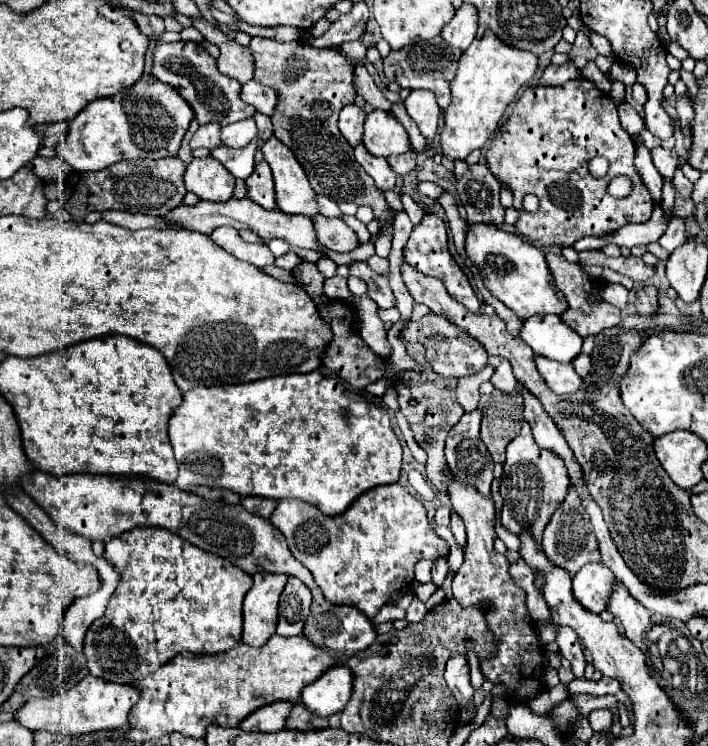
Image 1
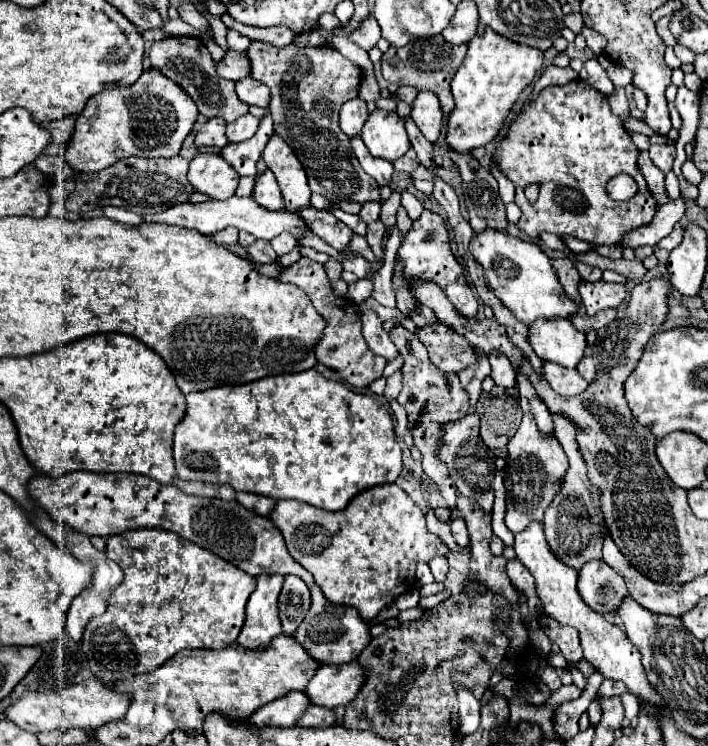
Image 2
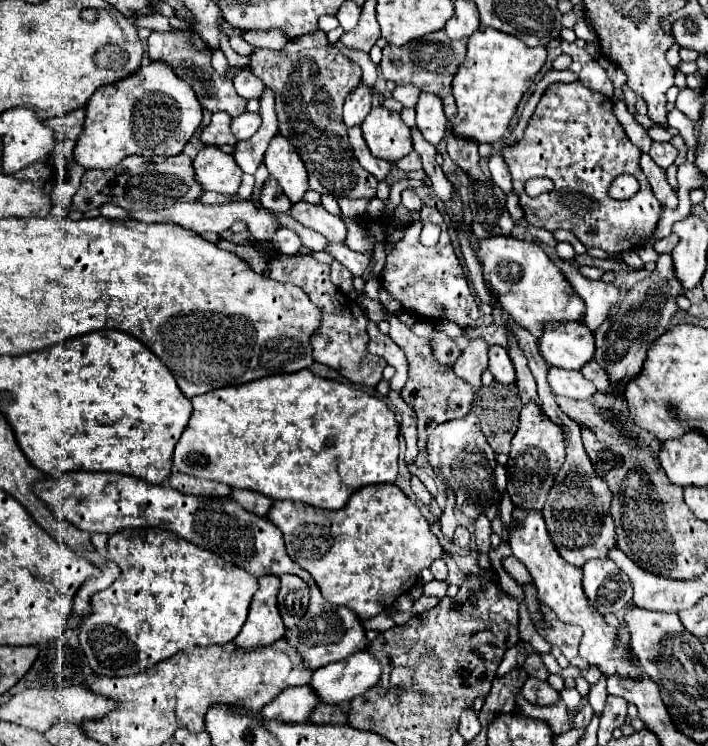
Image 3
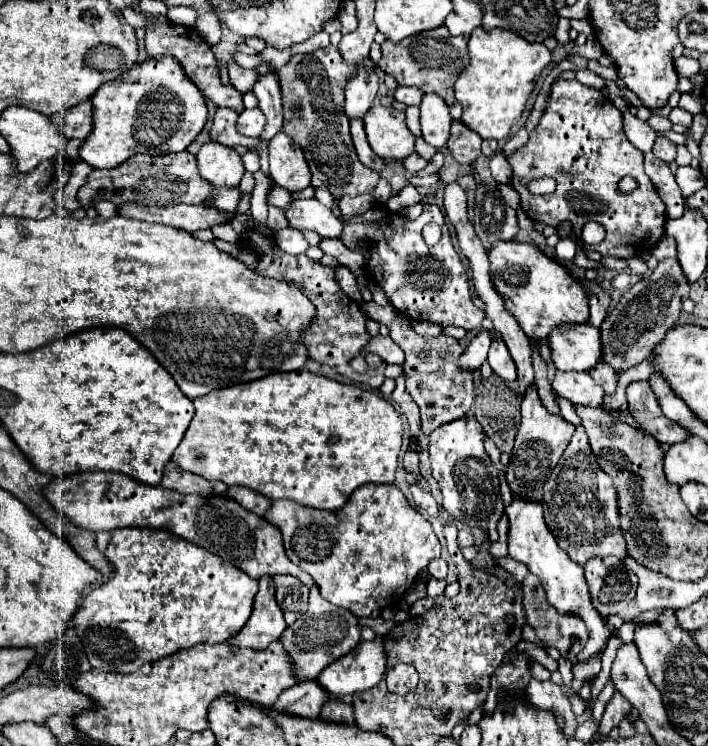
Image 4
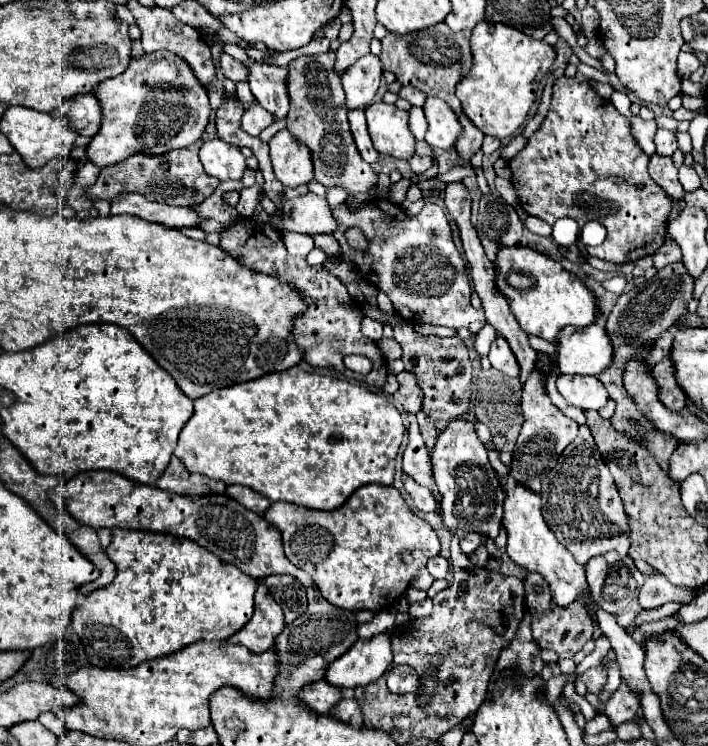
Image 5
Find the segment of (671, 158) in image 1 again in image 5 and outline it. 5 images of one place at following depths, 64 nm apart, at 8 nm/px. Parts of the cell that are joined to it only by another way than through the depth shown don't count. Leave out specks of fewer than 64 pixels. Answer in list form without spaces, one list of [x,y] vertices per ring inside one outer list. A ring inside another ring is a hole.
[[[658,130],[656,132],[656,152],[662,156],[672,156],[678,150],[676,132],[674,130]]]

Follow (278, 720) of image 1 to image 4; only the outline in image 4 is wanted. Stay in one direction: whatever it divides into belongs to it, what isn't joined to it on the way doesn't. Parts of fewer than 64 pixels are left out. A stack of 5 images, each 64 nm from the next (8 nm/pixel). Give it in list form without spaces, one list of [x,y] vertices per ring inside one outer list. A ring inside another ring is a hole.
[[[304,680],[294,688],[286,688],[286,692],[282,692],[274,702],[274,710],[298,718],[316,718],[326,702],[326,692],[322,692],[314,680]]]

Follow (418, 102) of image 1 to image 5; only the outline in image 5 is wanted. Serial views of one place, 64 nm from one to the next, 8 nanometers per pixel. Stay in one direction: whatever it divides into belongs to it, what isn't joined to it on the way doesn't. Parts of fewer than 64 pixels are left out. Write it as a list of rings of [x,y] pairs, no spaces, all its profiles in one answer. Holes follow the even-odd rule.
[[[428,96],[422,108],[428,120],[426,142],[432,148],[444,148],[444,150],[454,148],[454,140],[460,136],[462,126],[458,124],[458,118],[450,110],[450,106],[440,98]]]

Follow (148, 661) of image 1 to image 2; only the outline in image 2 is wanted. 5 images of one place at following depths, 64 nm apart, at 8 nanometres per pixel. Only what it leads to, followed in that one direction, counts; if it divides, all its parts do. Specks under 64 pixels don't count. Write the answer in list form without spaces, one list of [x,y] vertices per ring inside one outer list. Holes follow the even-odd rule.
[[[140,528],[106,538],[106,556],[124,570],[124,580],[108,598],[108,610],[92,618],[82,636],[82,652],[98,680],[108,684],[152,672],[184,648],[220,650],[236,642],[244,626],[244,608],[256,588],[256,580],[234,564],[160,528]]]

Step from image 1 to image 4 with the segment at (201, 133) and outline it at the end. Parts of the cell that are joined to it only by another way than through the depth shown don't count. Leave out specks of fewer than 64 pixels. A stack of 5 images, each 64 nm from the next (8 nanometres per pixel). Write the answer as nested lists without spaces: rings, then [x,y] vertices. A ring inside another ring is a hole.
[[[218,108],[214,114],[214,122],[210,128],[210,140],[224,144],[224,146],[246,146],[246,148],[256,148],[260,156],[260,166],[262,172],[268,174],[268,146],[266,142],[260,142],[258,138],[246,138],[236,132],[236,118],[238,114],[230,108]]]

